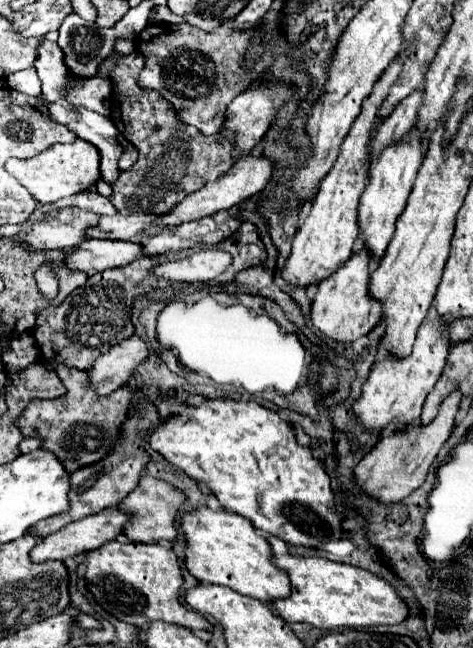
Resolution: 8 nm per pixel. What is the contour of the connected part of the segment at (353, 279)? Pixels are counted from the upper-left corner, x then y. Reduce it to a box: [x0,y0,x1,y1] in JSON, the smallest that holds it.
[311,246,383,342]

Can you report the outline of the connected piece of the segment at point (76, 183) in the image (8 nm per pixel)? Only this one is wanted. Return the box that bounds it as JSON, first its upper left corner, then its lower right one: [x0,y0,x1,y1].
[7,138,101,204]

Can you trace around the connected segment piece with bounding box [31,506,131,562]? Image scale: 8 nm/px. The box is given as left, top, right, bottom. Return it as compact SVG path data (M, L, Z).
M119 506L115 508L105 508L101 510L99 514L93 514L93 516L87 516L83 520L77 520L65 528L61 528L59 532L43 538L31 552L31 560L33 562L43 562L43 560L67 560L67 558L73 558L81 552L89 552L89 550L97 550L101 548L103 544L115 540L117 536L123 534L123 528L125 524L131 520L131 514L129 512L123 512Z

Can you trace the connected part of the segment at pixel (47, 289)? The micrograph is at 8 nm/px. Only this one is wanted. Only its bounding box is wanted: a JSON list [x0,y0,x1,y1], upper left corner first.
[35,264,59,300]

